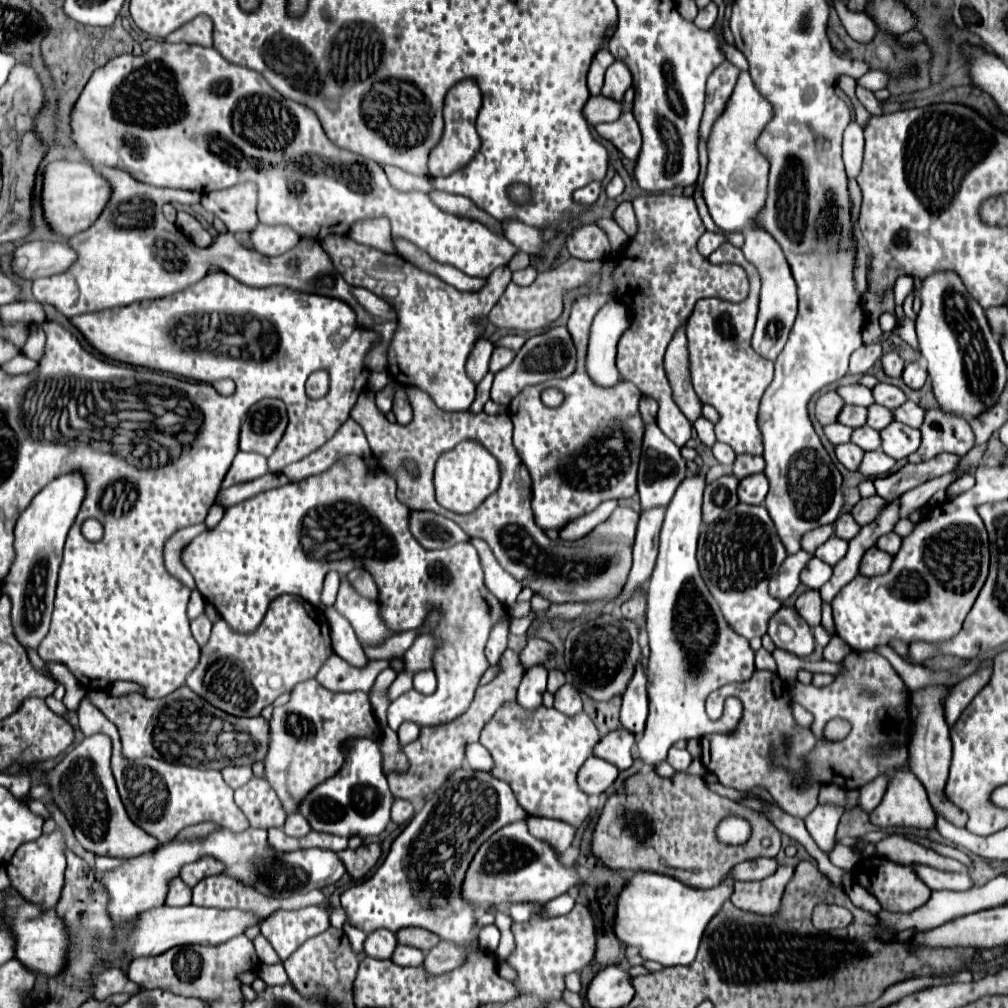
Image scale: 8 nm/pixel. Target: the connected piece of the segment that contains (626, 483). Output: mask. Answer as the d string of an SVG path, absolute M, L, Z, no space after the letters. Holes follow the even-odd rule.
M606 264L598 292L582 296L572 306L568 330L578 352L576 370L564 380L528 386L510 402L510 418L514 424L512 442L532 476L532 512L542 530L560 530L604 500L620 500L636 494L636 470L644 434L644 422L638 412L642 394L632 382L618 382L612 388L596 386L584 370L590 324L600 306L614 298L610 272L612 264ZM546 388L558 388L564 394L564 402L558 408L542 404L540 394Z

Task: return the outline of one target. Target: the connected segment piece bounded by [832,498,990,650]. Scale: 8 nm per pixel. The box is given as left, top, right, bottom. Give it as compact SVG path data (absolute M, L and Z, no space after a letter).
M956 498L942 504L936 504L926 518L914 524L914 530L902 538L902 546L892 560L892 566L886 574L880 576L856 576L850 584L840 590L840 596L832 600L832 614L836 634L850 644L854 650L874 650L876 646L890 644L892 638L904 640L908 644L916 640L940 642L950 640L962 628L966 614L970 612L978 596L978 576L982 562L982 546L986 544L986 576L988 576L988 534L982 518L976 514L978 500Z

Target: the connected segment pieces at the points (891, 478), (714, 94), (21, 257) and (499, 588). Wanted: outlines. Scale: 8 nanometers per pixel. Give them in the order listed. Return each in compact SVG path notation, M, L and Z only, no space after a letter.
M940 454L928 462L920 462L920 464L904 464L898 472L888 474L884 478L876 478L874 486L880 498L884 500L894 500L898 496L902 496L904 492L936 478L942 476L946 472L956 470L958 466L958 456L954 454Z
M722 62L720 66L716 66L716 70L712 70L712 74L708 76L708 84L706 84L706 108L704 108L704 116L702 116L702 126L700 126L700 136L706 140L710 134L710 128L714 124L714 120L724 112L728 98L732 96L732 90L736 86L738 80L738 68L730 62Z
M62 240L26 242L14 252L12 272L24 280L36 280L64 272L76 260L76 252Z
M472 538L470 542L472 542L472 546L478 550L480 564L482 564L482 570L484 570L484 580L486 580L488 590L490 590L506 608L510 608L510 606L516 602L516 596L520 594L522 586L498 564L498 560L494 558L492 550L488 548L488 544L486 544L484 540Z

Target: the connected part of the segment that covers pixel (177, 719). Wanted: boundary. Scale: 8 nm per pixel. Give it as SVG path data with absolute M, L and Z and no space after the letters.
M180 686L158 700L146 700L142 694L112 696L104 690L90 690L86 698L96 708L104 710L104 716L118 728L124 756L132 760L152 756L172 764L222 770L226 766L252 766L254 762L262 762L268 754L268 720L262 716L234 718L224 714L210 702L204 702L196 692L188 690L188 686Z

